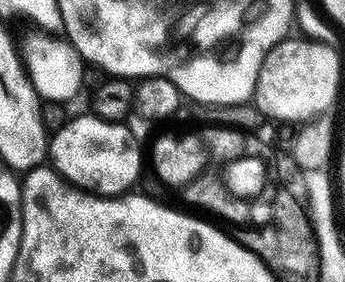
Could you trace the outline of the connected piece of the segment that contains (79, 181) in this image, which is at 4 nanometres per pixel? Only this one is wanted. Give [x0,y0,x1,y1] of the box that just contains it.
[50,115,141,197]

